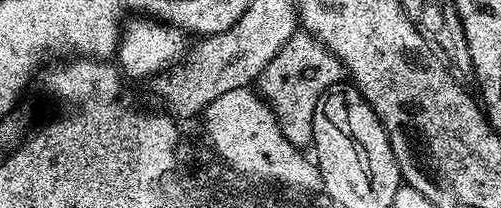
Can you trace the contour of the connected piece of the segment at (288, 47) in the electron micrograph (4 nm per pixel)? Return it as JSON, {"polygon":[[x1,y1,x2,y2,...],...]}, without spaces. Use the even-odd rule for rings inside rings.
{"polygon":[[304,30,293,33,292,38,267,62,261,76,255,81,256,91,272,108,286,141,305,150,313,143,313,107,324,92,329,91,343,76,341,63,326,50,314,36]]}

